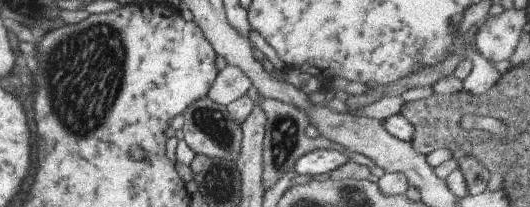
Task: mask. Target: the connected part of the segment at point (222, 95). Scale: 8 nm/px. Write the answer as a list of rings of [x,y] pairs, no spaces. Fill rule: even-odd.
[[[226,65],[215,74],[206,96],[213,103],[226,106],[235,98],[250,92],[251,80],[235,66]]]

